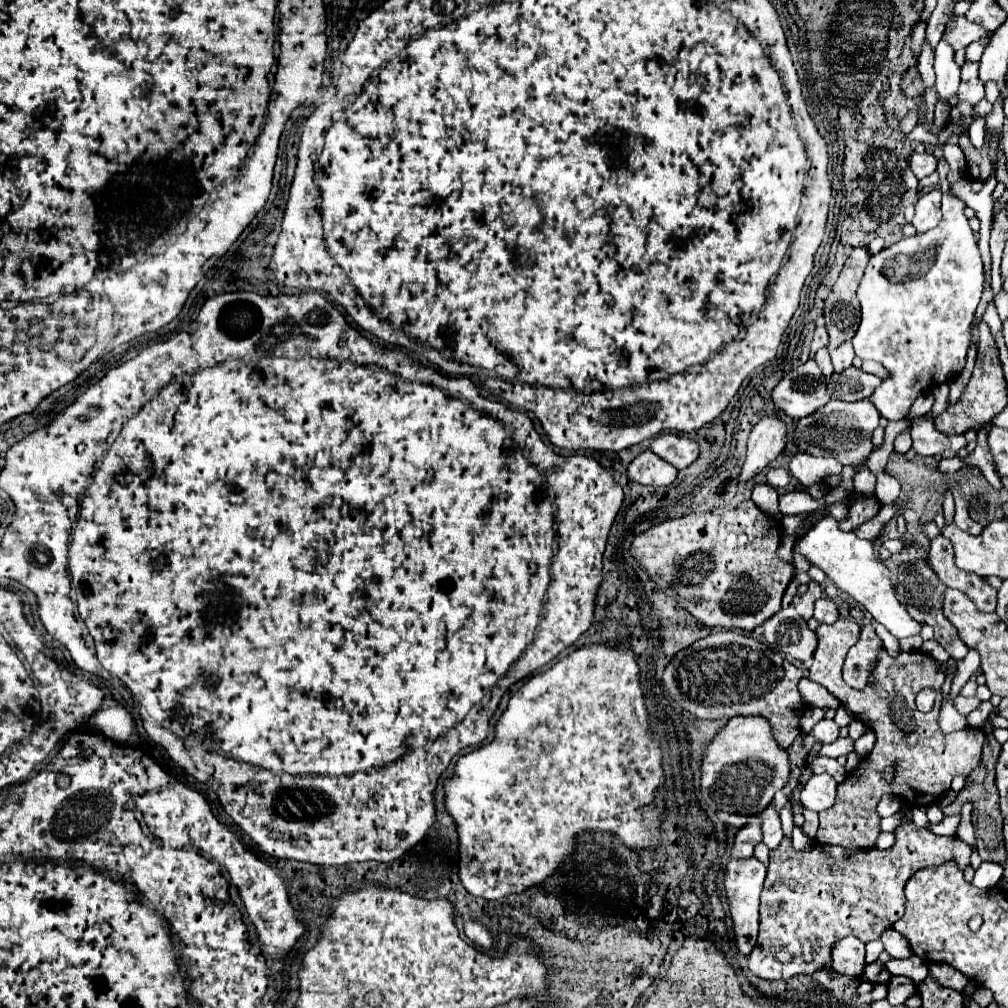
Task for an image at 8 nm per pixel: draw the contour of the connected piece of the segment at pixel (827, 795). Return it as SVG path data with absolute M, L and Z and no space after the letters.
M829 774L811 776L809 782L803 786L799 800L809 810L827 810L835 802L835 788L837 782L833 776Z

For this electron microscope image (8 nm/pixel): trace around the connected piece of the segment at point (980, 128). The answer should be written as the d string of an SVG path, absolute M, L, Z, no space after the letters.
M973 118L969 126L969 140L975 148L983 148L985 144L985 118Z

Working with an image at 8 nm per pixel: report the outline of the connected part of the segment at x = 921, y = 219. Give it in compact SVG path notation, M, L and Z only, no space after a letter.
M935 188L927 192L925 196L919 198L915 204L915 216L913 216L913 226L917 232L927 232L933 226L937 226L941 220L941 190Z

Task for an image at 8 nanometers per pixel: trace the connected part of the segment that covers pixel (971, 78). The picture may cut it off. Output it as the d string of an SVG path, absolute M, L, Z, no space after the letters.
M965 62L961 68L961 86L959 86L959 100L969 102L971 106L979 104L983 98L983 84L977 78L977 66L975 62Z

